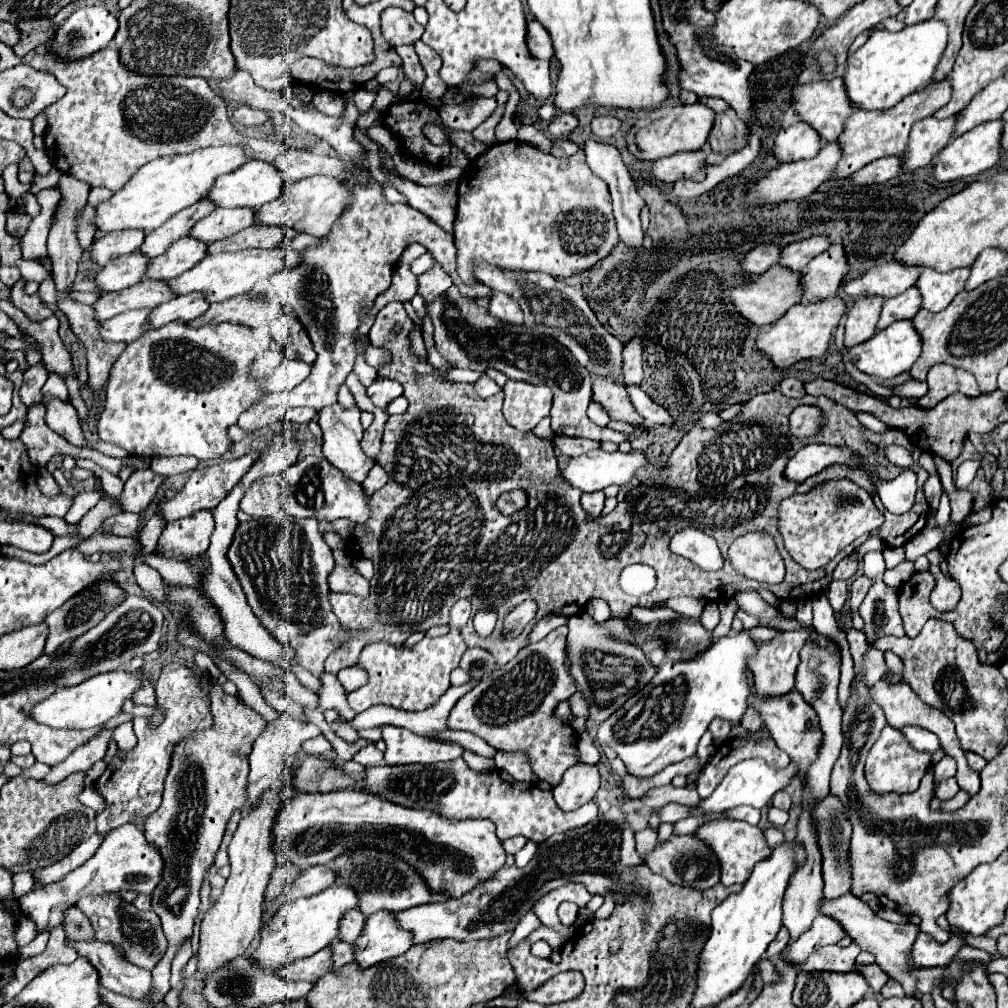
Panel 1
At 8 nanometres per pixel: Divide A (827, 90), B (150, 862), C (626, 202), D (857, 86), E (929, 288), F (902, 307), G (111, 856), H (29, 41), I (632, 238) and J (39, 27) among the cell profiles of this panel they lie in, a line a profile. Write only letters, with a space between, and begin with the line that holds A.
A
B G
C I
D
E
F
H J

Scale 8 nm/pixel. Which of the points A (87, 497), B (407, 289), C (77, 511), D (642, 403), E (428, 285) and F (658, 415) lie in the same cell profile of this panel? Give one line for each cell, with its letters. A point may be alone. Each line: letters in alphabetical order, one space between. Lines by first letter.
A C
B
D F
E

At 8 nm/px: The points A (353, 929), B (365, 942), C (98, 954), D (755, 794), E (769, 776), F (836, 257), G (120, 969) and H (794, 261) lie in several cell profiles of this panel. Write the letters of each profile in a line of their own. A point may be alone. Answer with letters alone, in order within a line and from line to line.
A
B
C G
D E
F
H

